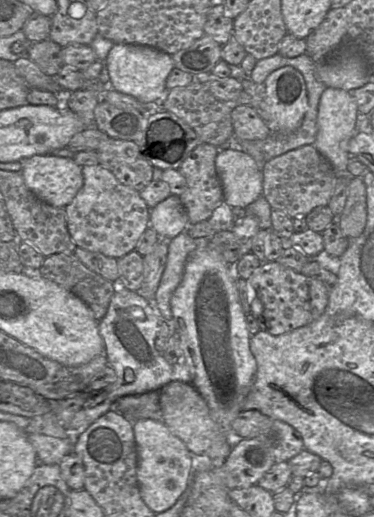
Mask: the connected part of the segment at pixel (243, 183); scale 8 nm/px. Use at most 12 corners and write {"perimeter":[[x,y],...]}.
{"perimeter":[[219,150],[223,201],[246,208],[263,194],[262,168]]}

